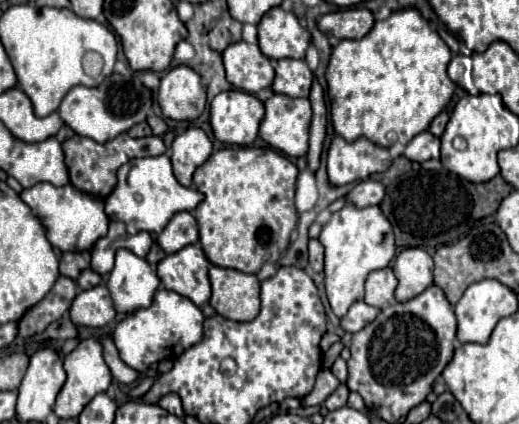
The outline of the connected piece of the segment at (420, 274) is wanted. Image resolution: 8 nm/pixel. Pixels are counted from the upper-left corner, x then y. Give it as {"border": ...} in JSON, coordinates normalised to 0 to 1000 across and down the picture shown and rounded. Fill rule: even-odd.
{"border":[[[807,583],[776,587],[761,611],[757,639],[769,663],[761,682],[761,705],[769,715],[803,700],[827,672],[834,672],[834,611]]]}

